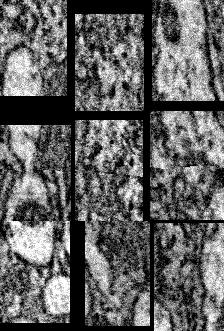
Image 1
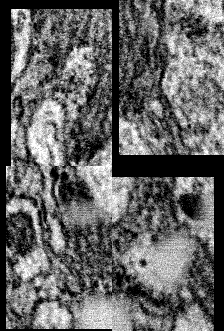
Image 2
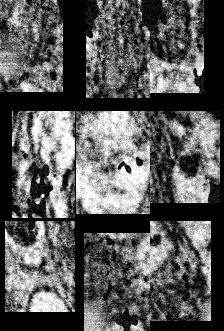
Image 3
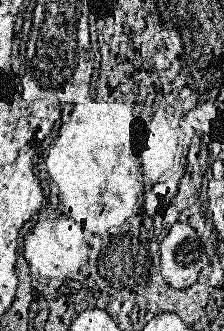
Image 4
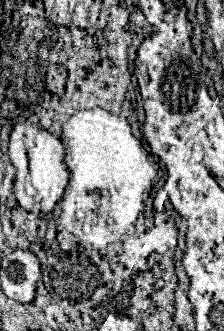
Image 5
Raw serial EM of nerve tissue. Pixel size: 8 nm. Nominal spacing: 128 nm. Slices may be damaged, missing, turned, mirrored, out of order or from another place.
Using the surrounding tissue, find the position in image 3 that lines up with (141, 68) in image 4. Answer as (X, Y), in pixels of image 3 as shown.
(108, 50)

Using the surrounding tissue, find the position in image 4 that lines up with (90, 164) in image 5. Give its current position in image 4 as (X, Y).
(112, 151)

